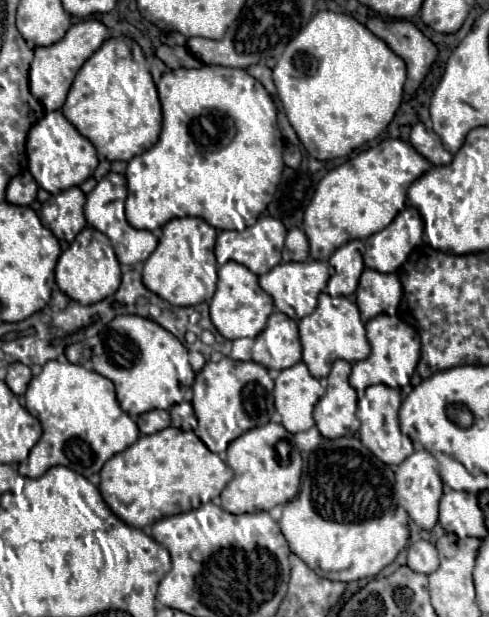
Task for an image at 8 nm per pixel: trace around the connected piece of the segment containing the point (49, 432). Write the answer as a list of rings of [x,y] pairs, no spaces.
[[[48,361],[42,367],[42,373],[32,377],[24,399],[26,399],[26,409],[40,419],[44,429],[40,441],[30,449],[28,459],[19,465],[18,471],[24,477],[38,478],[42,473],[46,473],[48,467],[54,465],[64,465],[84,477],[90,477],[98,473],[112,455],[130,447],[140,437],[136,421],[128,413],[124,413],[116,401],[114,383],[94,371],[84,369],[82,365],[74,365],[68,361]]]

